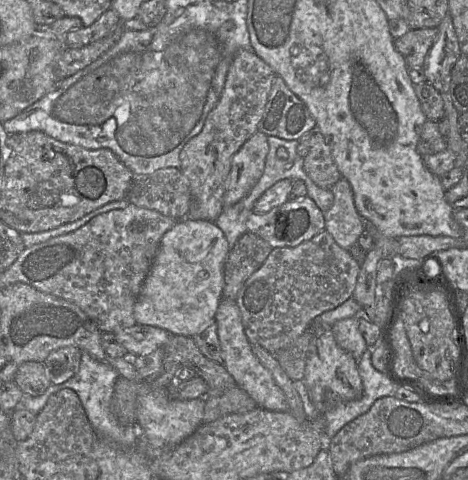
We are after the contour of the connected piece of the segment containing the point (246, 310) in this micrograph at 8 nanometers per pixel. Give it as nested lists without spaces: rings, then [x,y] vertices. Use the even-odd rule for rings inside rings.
[[[326,230],[294,248],[272,249],[262,266],[246,280],[236,298],[250,344],[259,345],[271,354],[291,345],[314,324],[317,316],[335,309],[353,295],[360,269],[350,252],[341,248]]]

